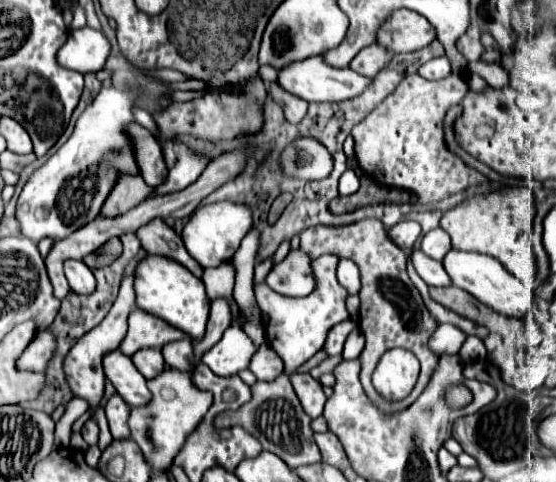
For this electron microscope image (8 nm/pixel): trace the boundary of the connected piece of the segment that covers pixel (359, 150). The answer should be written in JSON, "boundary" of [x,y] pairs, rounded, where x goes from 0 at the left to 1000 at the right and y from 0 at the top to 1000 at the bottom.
{"boundary":[[[752,151],[730,156],[719,176],[633,268],[637,322],[647,351],[673,367],[683,384],[745,400],[752,421],[791,417],[845,384],[874,376],[874,367],[809,317],[795,284],[795,247],[802,226],[827,214],[842,189],[845,180],[827,151],[813,151],[791,168],[759,164]]]}

